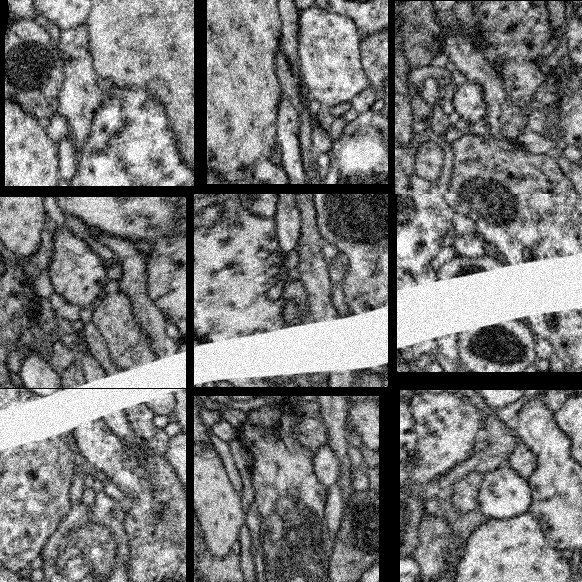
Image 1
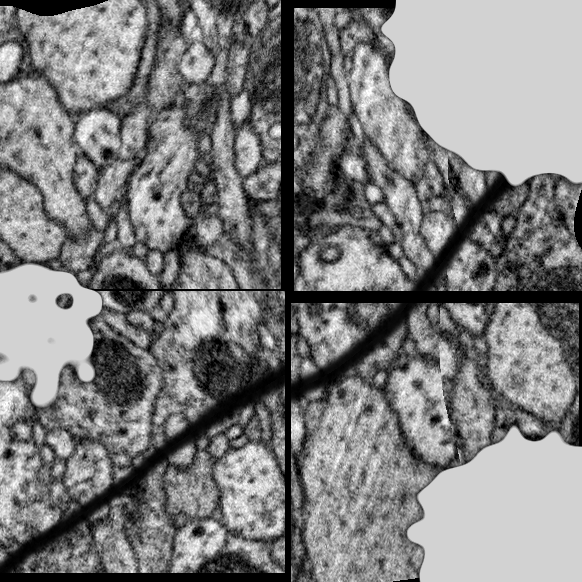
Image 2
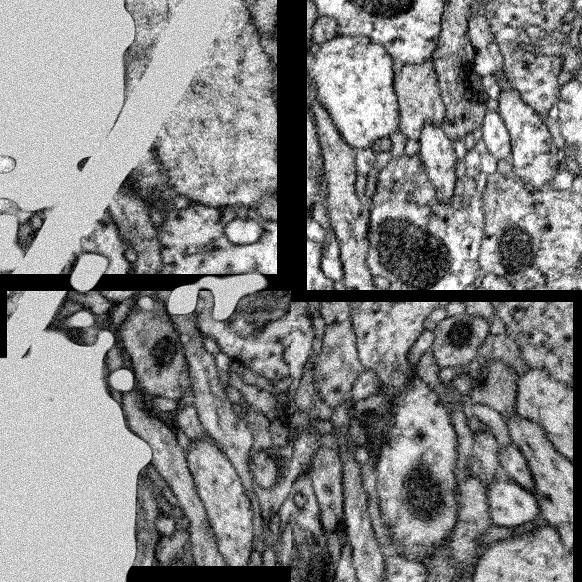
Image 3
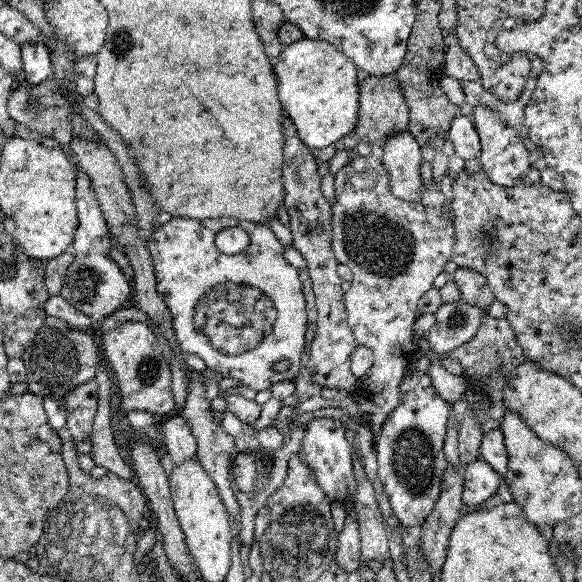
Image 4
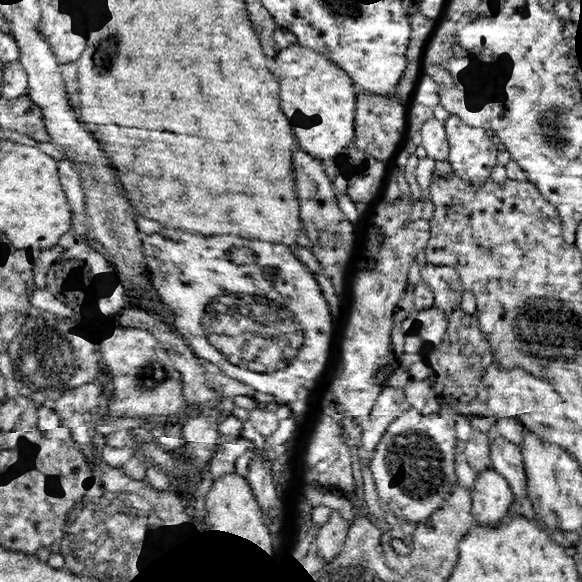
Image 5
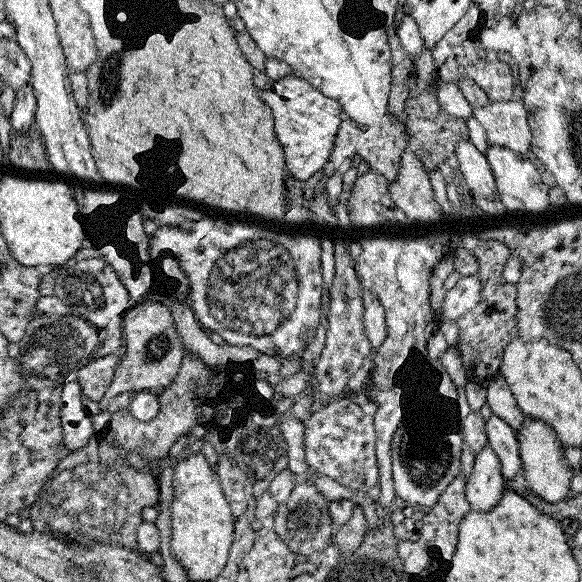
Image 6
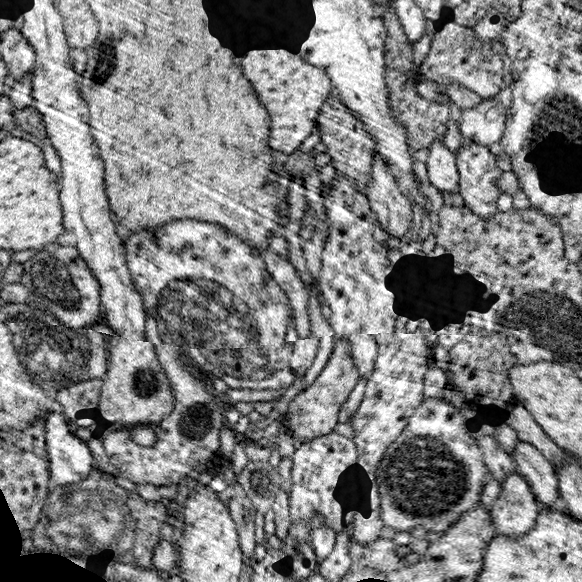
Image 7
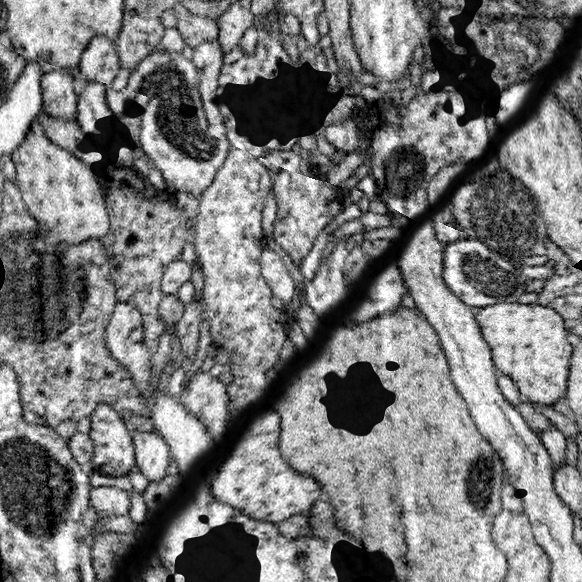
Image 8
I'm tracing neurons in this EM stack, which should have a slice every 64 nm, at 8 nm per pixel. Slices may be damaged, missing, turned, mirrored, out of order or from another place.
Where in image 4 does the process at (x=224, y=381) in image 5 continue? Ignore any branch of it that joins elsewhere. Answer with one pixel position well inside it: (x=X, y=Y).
(x=180, y=374)

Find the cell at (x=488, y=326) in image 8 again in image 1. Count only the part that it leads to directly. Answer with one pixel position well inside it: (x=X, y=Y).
(x=23, y=168)

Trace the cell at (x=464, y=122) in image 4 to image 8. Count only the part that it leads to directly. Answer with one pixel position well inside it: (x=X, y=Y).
(x=151, y=455)

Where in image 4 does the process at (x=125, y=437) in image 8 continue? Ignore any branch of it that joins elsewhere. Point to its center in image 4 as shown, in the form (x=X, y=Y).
(x=506, y=155)

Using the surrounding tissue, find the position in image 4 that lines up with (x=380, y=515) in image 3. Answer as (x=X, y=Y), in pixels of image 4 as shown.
(x=381, y=476)

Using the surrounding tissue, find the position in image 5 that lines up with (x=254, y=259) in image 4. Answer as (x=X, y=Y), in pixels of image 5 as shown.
(x=271, y=276)

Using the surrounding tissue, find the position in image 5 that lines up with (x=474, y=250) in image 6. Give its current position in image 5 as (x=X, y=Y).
(x=428, y=283)

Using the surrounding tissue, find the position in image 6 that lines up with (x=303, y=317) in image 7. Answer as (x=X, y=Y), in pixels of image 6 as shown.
(x=337, y=256)

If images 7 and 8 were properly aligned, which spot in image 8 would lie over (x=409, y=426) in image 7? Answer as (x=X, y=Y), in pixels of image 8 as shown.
(x=209, y=177)

